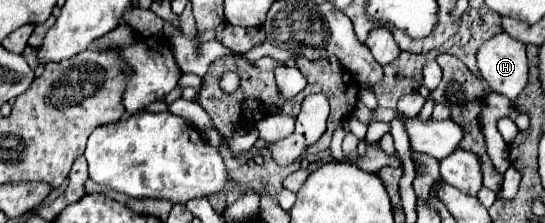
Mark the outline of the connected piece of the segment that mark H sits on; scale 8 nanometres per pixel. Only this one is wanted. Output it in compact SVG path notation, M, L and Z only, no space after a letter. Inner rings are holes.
M505 33L493 35L479 47L477 67L491 91L511 101L527 85L525 45Z

